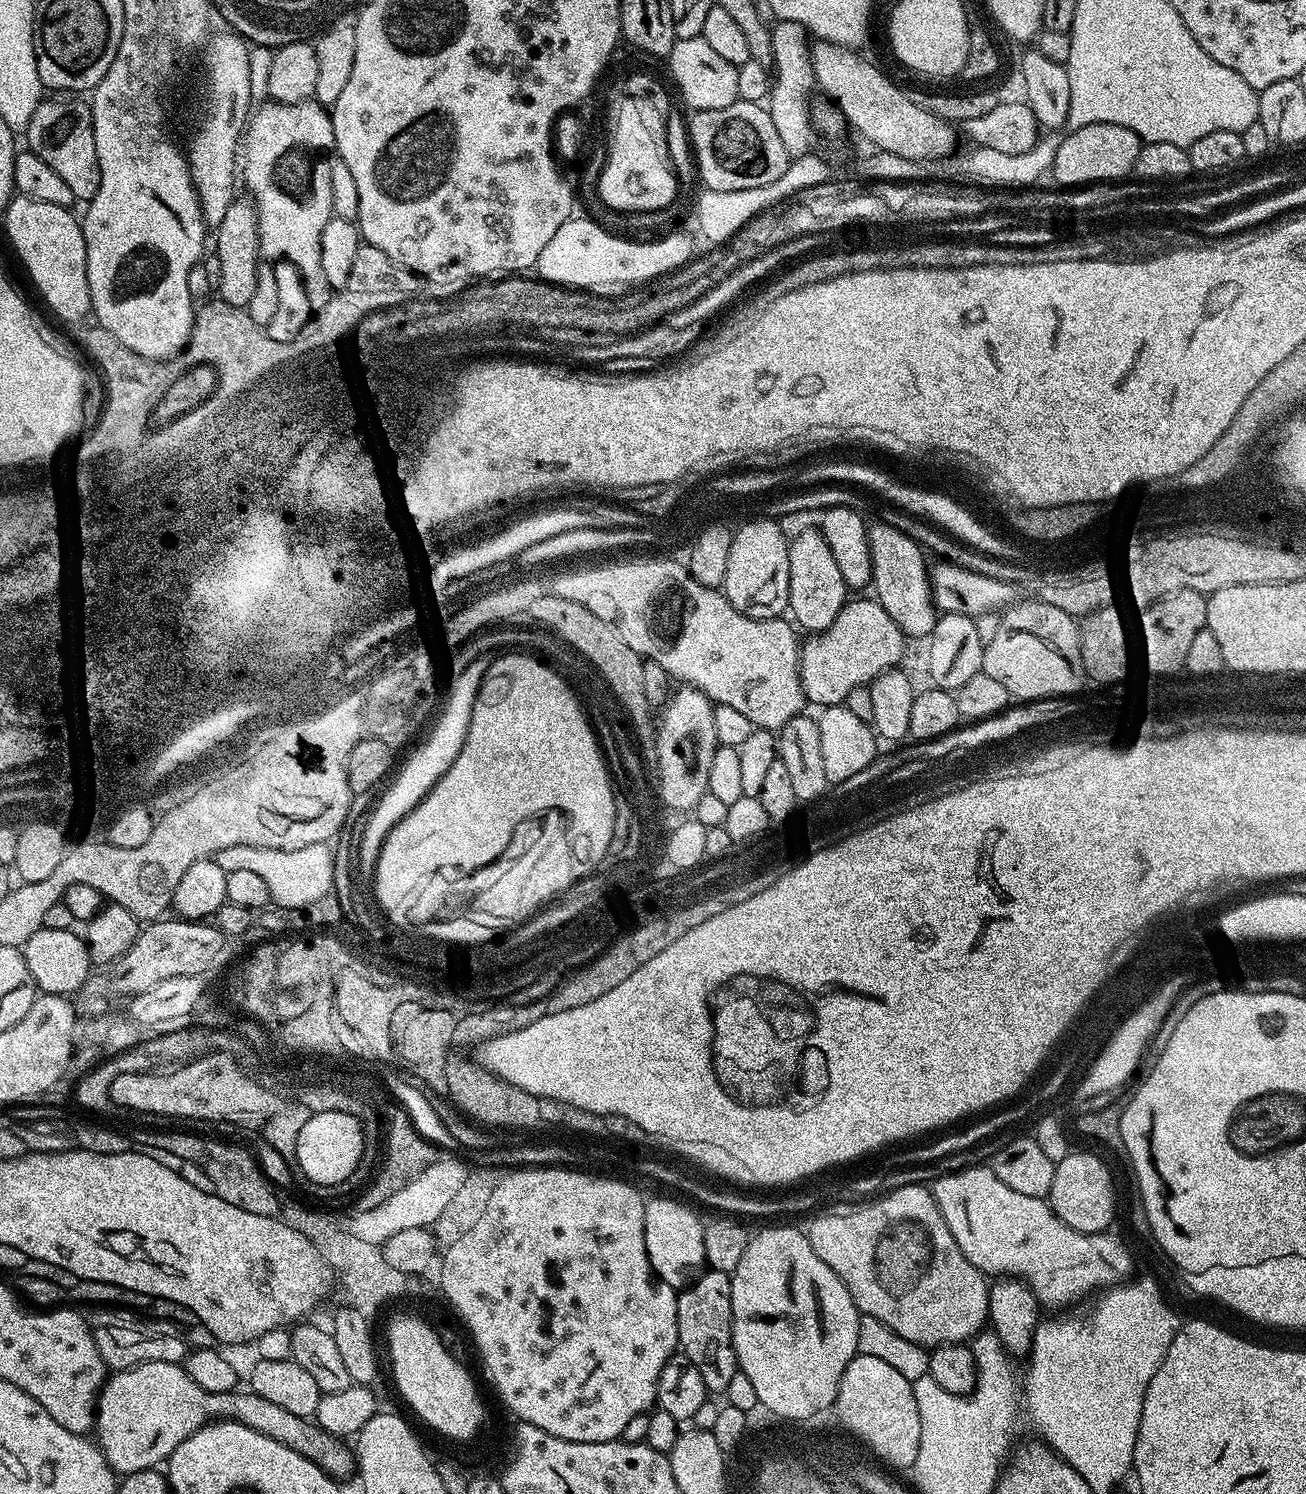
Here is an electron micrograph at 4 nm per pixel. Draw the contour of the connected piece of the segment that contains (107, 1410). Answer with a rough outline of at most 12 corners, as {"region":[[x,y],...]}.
{"region":[[184,1367],[113,1371],[94,1436],[117,1474],[163,1465],[205,1424],[237,1420],[353,1475],[354,1452],[251,1390]]}

